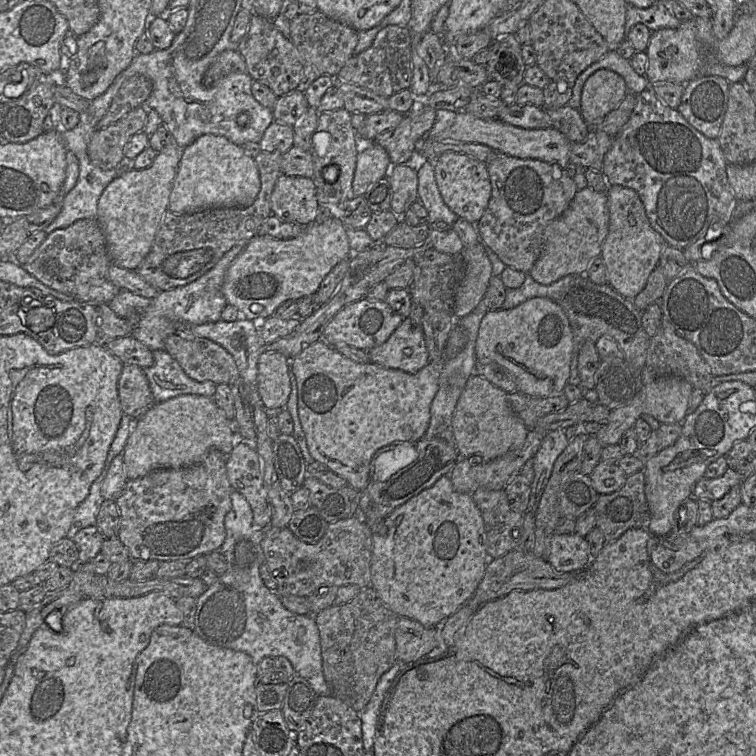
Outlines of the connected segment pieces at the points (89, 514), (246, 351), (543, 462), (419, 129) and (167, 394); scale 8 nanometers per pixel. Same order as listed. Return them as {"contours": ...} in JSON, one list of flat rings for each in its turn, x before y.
{"contours":[[[110,465,103,467,100,475,92,483,90,491,85,500,77,507,71,526,67,533,67,538,73,539,75,535,83,528,94,526,96,518,100,510,100,506,104,501,101,494,102,483,106,477,106,472]],[[239,316,235,321,226,322,220,320,200,325,191,325,187,326,187,328,192,334,217,343,231,354,244,383,247,401,253,408,255,406,262,406,263,403,257,391,257,366,259,355,264,350,264,342,260,338,253,321]],[[563,429,549,431,545,434,537,453,532,458,534,479,530,486,527,512,535,515,543,491,551,476,554,463,568,444,569,440]],[[418,100,416,109,404,114,403,120,395,128,389,129,373,140,389,154,392,166,405,164,416,150,416,143,432,129,436,110]],[[165,350,153,351,154,364,143,369,156,403,176,396,195,394,213,398,217,384,191,379,179,363]]]}

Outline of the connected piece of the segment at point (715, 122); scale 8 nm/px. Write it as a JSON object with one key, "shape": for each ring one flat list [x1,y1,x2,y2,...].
{"shape":[[698,76,685,85,678,112,709,139,717,139,727,110,730,83,720,76]]}

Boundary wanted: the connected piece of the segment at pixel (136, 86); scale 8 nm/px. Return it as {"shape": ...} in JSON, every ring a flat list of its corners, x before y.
{"shape":[[135,75,123,82,113,98,106,115,98,122,97,130,116,122,131,110,144,106,152,92,152,82,143,75]]}

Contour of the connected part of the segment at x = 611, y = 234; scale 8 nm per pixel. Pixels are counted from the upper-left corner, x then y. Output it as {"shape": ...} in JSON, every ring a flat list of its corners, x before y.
{"shape":[[611,185,607,191,609,229,600,258,607,269,607,283,619,294,634,299,646,286,651,272,659,265,660,255,668,245,652,226,638,193,621,185]]}

